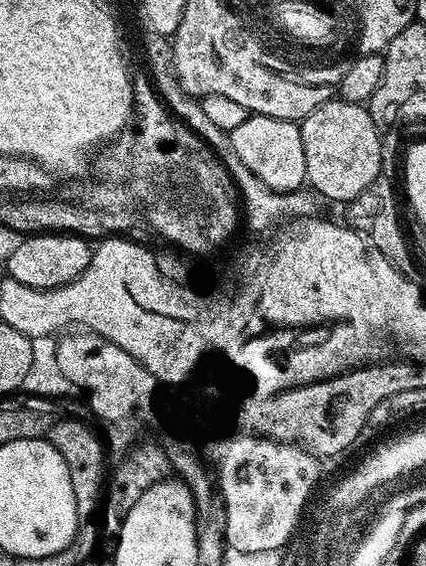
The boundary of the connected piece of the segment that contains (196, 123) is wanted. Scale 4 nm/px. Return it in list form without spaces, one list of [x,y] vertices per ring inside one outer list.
[[[143,30],[141,36],[144,38],[143,44],[147,52],[147,60],[152,65],[151,70],[149,69],[152,83],[160,95],[167,96],[167,106],[170,113],[190,127],[199,138],[205,140],[207,145],[211,147],[211,150],[226,164],[227,170],[230,172],[230,176],[239,190],[244,227],[246,228],[247,226],[253,232],[265,232],[264,234],[267,234],[281,220],[285,222],[302,217],[312,217],[316,213],[315,201],[317,201],[316,195],[312,191],[304,188],[289,193],[277,193],[276,190],[269,188],[263,180],[258,179],[242,163],[236,149],[233,148],[230,133],[214,126],[214,123],[206,118],[202,103],[194,95],[189,95],[180,88],[179,81],[176,80],[172,48],[167,36],[163,33],[149,32],[148,30]]]

